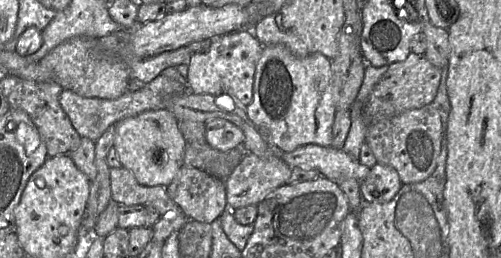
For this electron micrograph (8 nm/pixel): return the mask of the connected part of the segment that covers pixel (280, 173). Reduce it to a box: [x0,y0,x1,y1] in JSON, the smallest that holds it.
[224,149,292,209]

